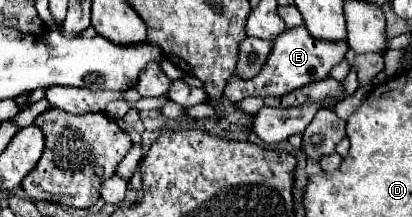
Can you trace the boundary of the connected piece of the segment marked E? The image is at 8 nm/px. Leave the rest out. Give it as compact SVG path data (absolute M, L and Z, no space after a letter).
M304 26L284 30L274 40L274 48L268 62L264 64L264 70L252 80L240 80L232 76L224 88L224 96L230 98L232 102L240 102L246 96L284 96L310 82L324 80L330 74L330 68L336 66L346 56L346 52L348 52L346 42L328 42L314 38Z

